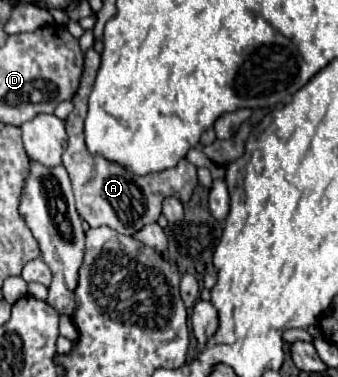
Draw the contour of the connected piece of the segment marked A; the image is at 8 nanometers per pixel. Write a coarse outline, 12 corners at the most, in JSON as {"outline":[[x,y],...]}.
{"outline":[[86,51],[66,119],[64,167],[90,227],[136,235],[186,203],[196,187],[188,159],[134,175],[84,143],[88,95],[100,55]]}

